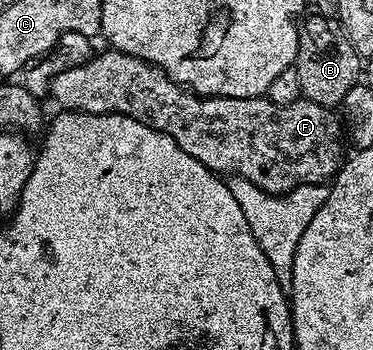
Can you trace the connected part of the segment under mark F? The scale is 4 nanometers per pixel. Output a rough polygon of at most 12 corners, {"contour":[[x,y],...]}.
{"contour":[[113,48],[60,72],[66,112],[172,136],[269,194],[329,183],[335,111],[203,98]]}

